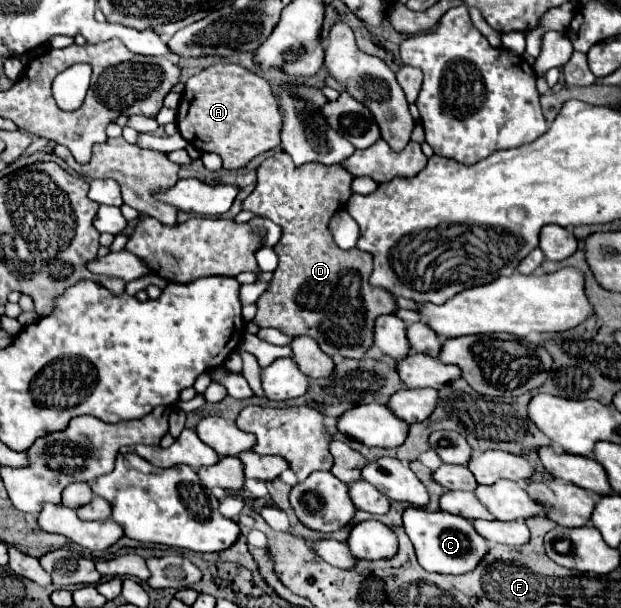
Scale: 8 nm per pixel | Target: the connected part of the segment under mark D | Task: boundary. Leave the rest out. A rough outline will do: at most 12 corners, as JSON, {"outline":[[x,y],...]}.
{"outline":[[341,165],[257,169],[243,209],[283,229],[255,323],[363,359],[389,291],[329,231]]}

